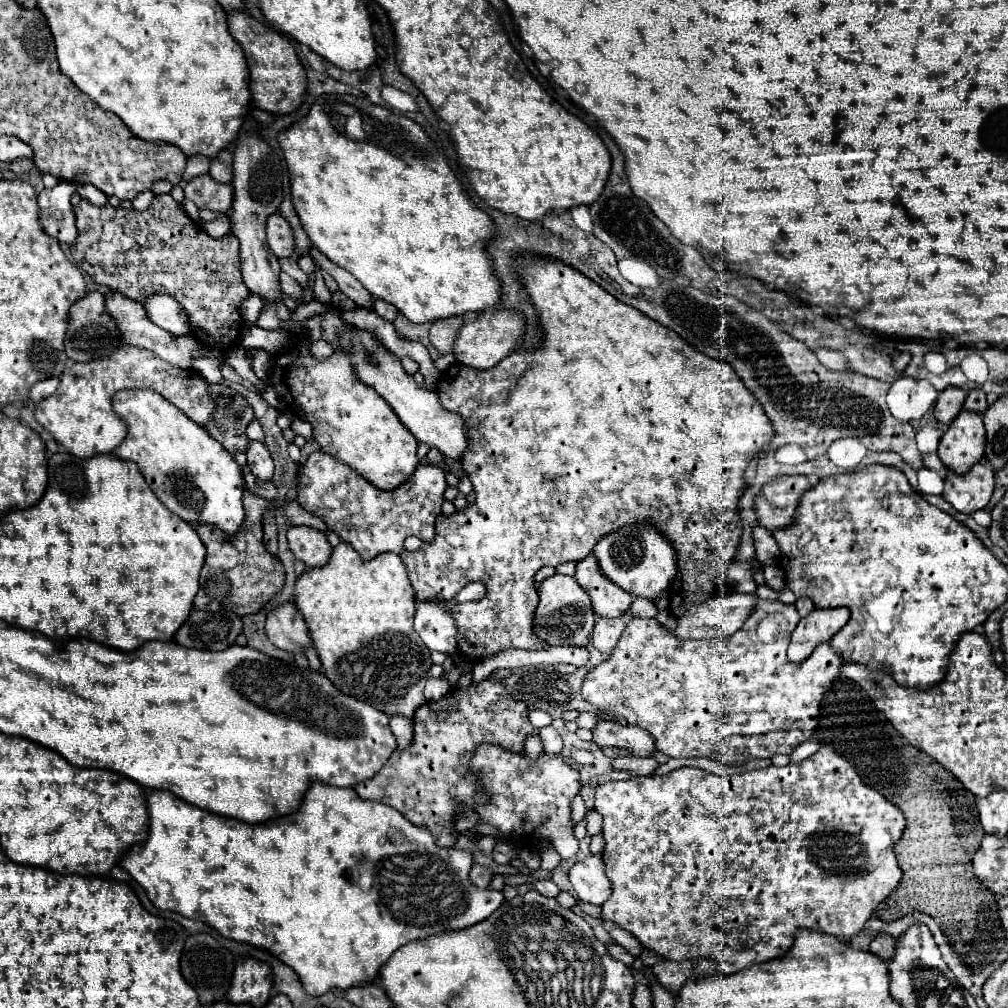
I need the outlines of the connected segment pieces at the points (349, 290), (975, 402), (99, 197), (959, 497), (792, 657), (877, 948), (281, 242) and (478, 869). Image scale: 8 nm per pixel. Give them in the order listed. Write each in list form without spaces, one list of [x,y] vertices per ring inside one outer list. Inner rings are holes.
[[[311,249],[311,255],[313,255],[313,259],[315,259],[315,263],[323,269],[323,271],[327,271],[337,283],[339,283],[339,289],[351,299],[351,301],[355,301],[355,305],[357,307],[365,307],[365,309],[373,309],[373,295],[369,295],[369,291],[349,273],[349,271],[345,271],[345,269],[341,269],[341,267],[337,267],[335,263],[331,263],[319,249]]]
[[[973,389],[967,393],[967,399],[965,399],[965,409],[971,409],[971,411],[977,411],[977,413],[983,413],[987,409],[987,401],[985,401],[985,393],[981,389]]]
[[[79,185],[79,187],[77,187],[77,193],[79,193],[83,199],[91,201],[93,205],[105,205],[105,203],[107,203],[107,195],[101,193],[95,185]]]
[[[977,463],[969,473],[955,475],[949,471],[945,479],[945,491],[943,497],[965,515],[973,515],[975,511],[987,507],[991,501],[995,487],[995,473],[993,469],[983,467]]]
[[[845,607],[837,609],[813,609],[807,617],[803,617],[793,631],[789,643],[789,661],[801,663],[805,661],[819,643],[827,643],[839,629],[843,629],[849,621],[851,613]]]
[[[879,933],[873,943],[871,943],[871,953],[877,955],[883,961],[889,961],[889,957],[893,957],[893,949],[897,947],[897,939],[885,933]]]
[[[279,213],[267,219],[267,241],[277,257],[291,257],[295,251],[293,229]]]
[[[473,865],[473,869],[471,869],[473,885],[479,885],[483,889],[483,887],[489,887],[491,879],[493,879],[493,871],[491,869],[487,869],[483,865]]]

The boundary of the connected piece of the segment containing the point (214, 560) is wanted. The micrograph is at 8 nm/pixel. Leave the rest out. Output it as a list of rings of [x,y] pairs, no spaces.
[[[249,491],[243,497],[245,505],[245,525],[239,529],[237,535],[227,537],[225,533],[217,531],[211,525],[199,525],[197,533],[207,547],[207,561],[201,569],[201,589],[195,597],[195,607],[203,611],[219,611],[221,607],[233,609],[237,615],[251,615],[257,613],[275,593],[281,591],[285,583],[283,565],[269,555],[261,545],[261,517],[269,501],[251,495]]]

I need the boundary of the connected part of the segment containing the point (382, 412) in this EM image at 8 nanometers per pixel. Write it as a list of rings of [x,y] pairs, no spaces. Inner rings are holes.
[[[269,303],[263,307],[257,319],[261,329],[285,329],[293,335],[299,333],[299,353],[291,351],[277,357],[277,365],[271,375],[271,387],[299,419],[313,425],[313,439],[325,453],[355,469],[377,489],[397,489],[419,465],[419,443],[413,433],[409,433],[409,429],[397,421],[397,415],[393,409],[389,409],[389,403],[357,379],[349,361],[349,353],[345,353],[339,345],[339,335],[351,325],[345,323],[335,311],[315,315],[303,323],[293,323],[289,317],[291,311],[283,303]],[[309,339],[327,341],[335,353],[325,361],[317,361],[307,349],[305,341]]]

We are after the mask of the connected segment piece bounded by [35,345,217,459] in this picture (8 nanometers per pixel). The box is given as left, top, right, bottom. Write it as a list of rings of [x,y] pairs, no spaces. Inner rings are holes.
[[[123,345],[111,357],[91,363],[71,363],[61,375],[57,391],[41,401],[35,411],[35,419],[63,445],[69,453],[89,459],[101,453],[113,453],[127,435],[125,421],[113,411],[111,399],[121,389],[151,389],[161,393],[169,403],[179,407],[191,421],[205,427],[217,409],[209,393],[209,383],[195,371],[177,369],[161,361],[155,353]]]

